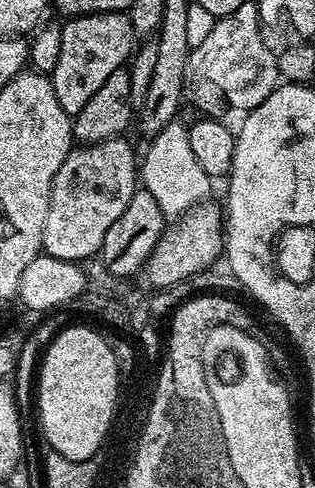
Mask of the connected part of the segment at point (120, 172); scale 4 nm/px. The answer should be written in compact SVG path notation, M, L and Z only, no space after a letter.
M117 136L105 142L80 144L62 160L62 168L58 168L58 176L54 176L54 188L50 188L50 212L46 212L46 228L42 232L43 253L79 263L83 263L84 258L95 259L99 255L110 224L122 216L126 204L130 204L130 196L134 196L138 188L138 154L136 156L126 139Z

